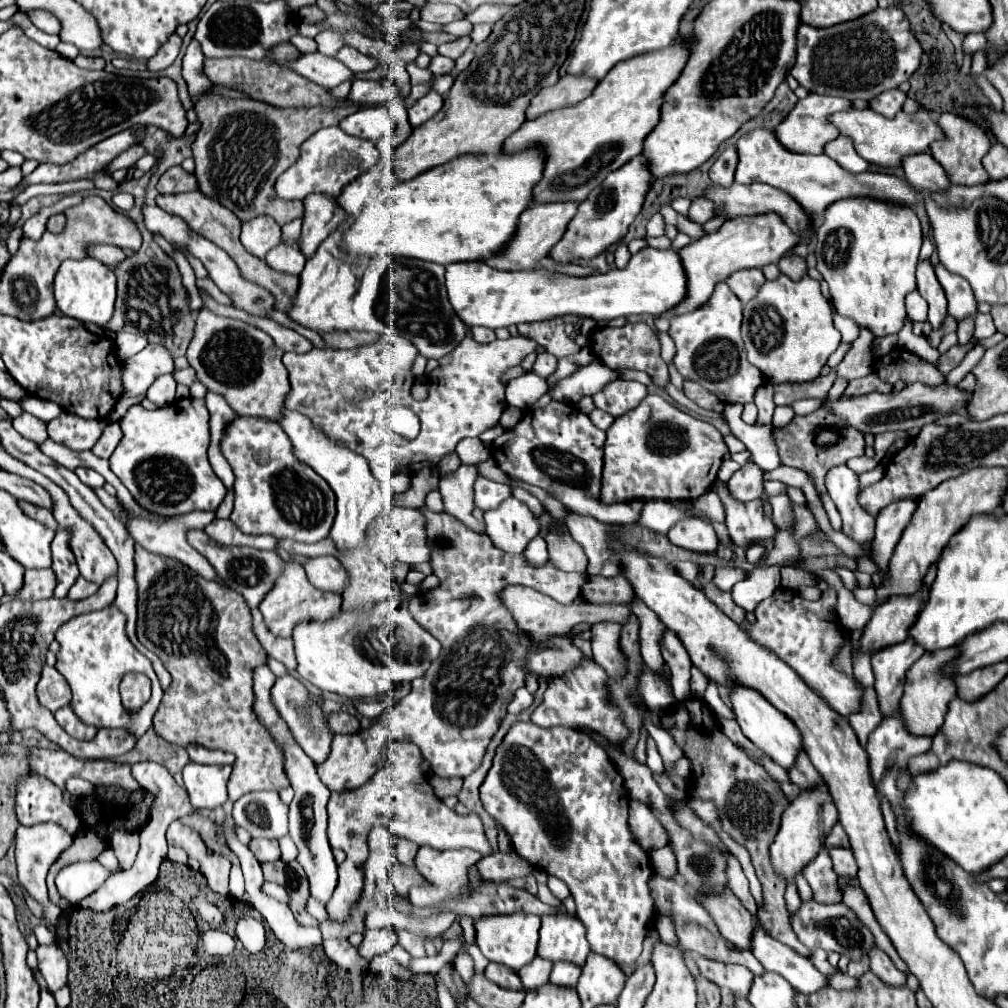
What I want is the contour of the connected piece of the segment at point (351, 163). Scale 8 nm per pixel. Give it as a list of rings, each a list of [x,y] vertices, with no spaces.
[[[325,127],[313,133],[299,145],[297,161],[283,171],[275,181],[275,193],[285,201],[299,201],[309,193],[329,193],[333,197],[341,195],[351,181],[371,169],[379,159],[379,151],[373,141],[353,137],[339,127]]]

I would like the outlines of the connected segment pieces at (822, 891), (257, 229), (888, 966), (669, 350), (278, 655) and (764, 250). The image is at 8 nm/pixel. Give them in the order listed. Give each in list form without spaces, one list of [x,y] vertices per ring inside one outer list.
[[[825,849],[805,867],[803,877],[813,889],[813,901],[819,901],[819,903],[839,903],[841,901],[841,889],[837,885],[839,875],[833,871],[831,859]]]
[[[257,215],[243,223],[241,243],[251,255],[263,259],[269,249],[279,245],[279,241],[281,241],[281,227],[273,217]]]
[[[873,945],[873,949],[869,949],[869,959],[871,959],[871,971],[877,973],[877,977],[881,977],[885,983],[889,985],[903,985],[905,983],[905,973],[899,971],[893,961],[889,959],[889,955],[879,949],[877,945]]]
[[[659,333],[659,337],[661,337],[661,355],[663,355],[663,361],[667,365],[671,365],[673,357],[675,357],[675,343],[673,343],[673,339],[667,333]]]
[[[251,609],[253,613],[253,633],[257,635],[259,643],[263,645],[263,649],[267,651],[267,655],[275,657],[277,661],[281,661],[289,671],[297,669],[297,657],[295,657],[295,647],[293,647],[293,639],[281,639],[275,637],[267,625],[263,623],[263,615],[259,609]]]
[[[739,215],[725,221],[715,233],[703,235],[695,243],[689,243],[687,247],[677,251],[687,275],[687,295],[681,301],[681,305],[677,305],[665,315],[671,317],[671,315],[683,315],[695,311],[711,297],[715,285],[725,281],[731,273],[747,267],[751,269],[751,267],[777,263],[799,241],[803,239],[793,235],[791,229],[777,215]]]

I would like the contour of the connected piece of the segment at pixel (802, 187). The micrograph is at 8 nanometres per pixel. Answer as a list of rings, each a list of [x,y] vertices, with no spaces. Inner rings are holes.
[[[759,127],[737,141],[737,171],[735,171],[735,181],[741,185],[751,185],[751,183],[767,183],[773,185],[785,193],[789,193],[801,207],[807,211],[815,213],[817,217],[823,215],[823,211],[845,197],[873,197],[873,199],[885,199],[901,205],[915,207],[917,203],[923,205],[923,197],[911,189],[909,183],[903,183],[901,179],[885,173],[849,173],[843,167],[839,167],[833,159],[827,155],[803,155],[803,153],[793,153],[785,149],[777,135],[771,129]]]

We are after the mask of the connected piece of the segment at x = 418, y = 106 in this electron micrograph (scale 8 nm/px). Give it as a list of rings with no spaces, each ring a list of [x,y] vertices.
[[[429,89],[429,93],[425,97],[421,97],[411,109],[409,109],[409,123],[411,127],[419,127],[421,123],[429,121],[443,105],[443,97],[435,91]]]

